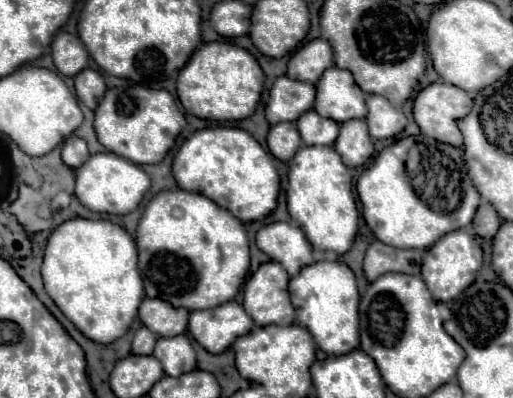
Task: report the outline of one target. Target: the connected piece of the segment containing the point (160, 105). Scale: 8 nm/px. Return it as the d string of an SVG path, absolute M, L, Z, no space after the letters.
M132 86L132 90L110 88L94 114L98 142L106 150L132 160L134 164L158 164L174 146L180 130L186 126L186 118L168 90L152 90L144 86Z

